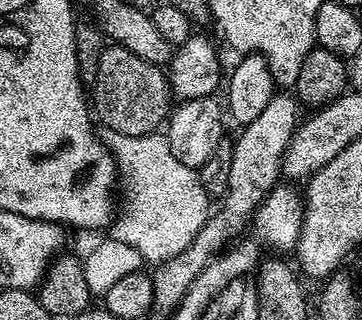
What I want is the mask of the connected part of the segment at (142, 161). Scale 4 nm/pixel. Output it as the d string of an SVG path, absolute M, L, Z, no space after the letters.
M102 128L99 136L115 157L116 170L122 182L124 179L131 187L131 219L117 219L111 237L137 249L149 263L160 263L180 255L195 240L211 215L209 197L199 177L200 172L177 161L164 132L129 137L128 134Z

